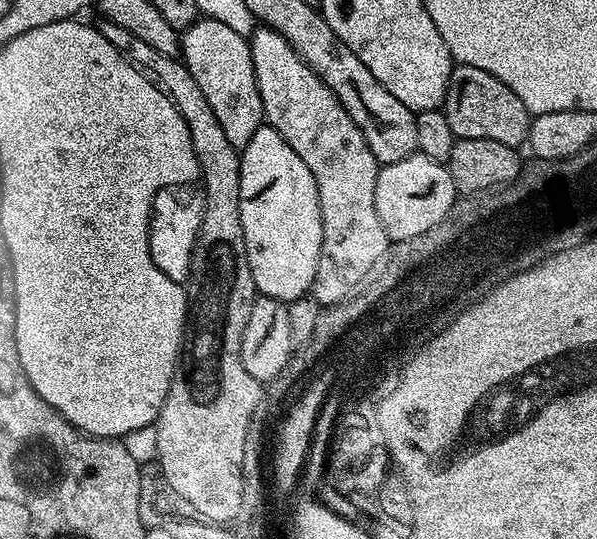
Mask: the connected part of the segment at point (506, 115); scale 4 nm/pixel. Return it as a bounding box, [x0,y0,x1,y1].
[443,65,531,148]

